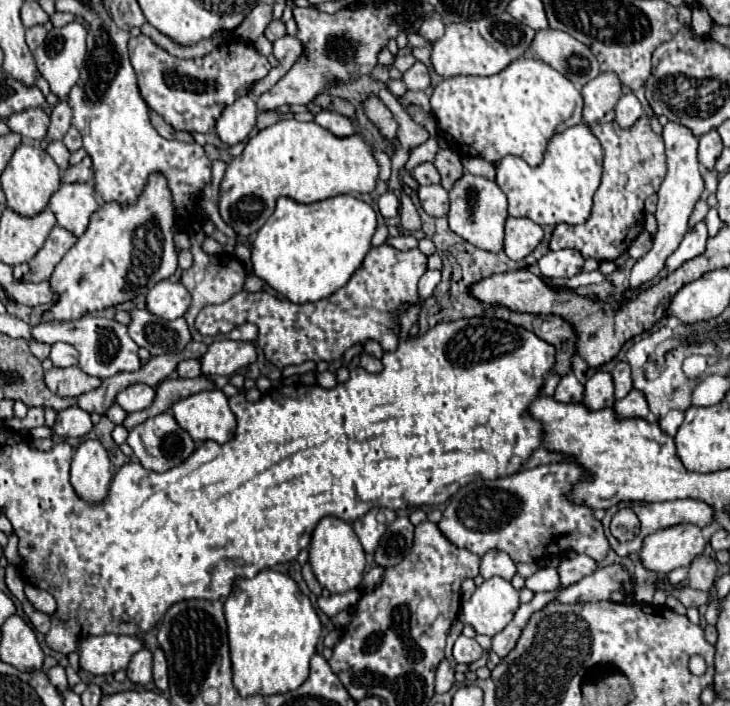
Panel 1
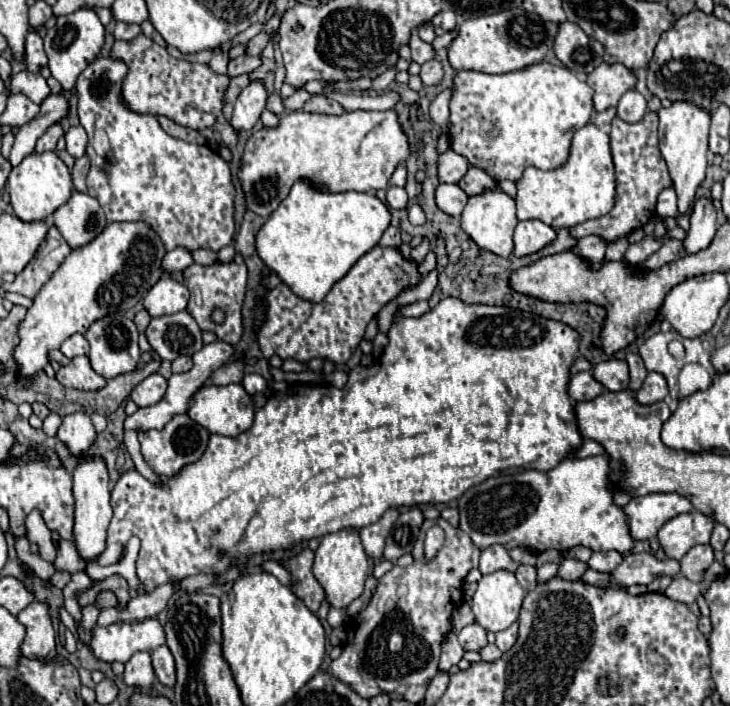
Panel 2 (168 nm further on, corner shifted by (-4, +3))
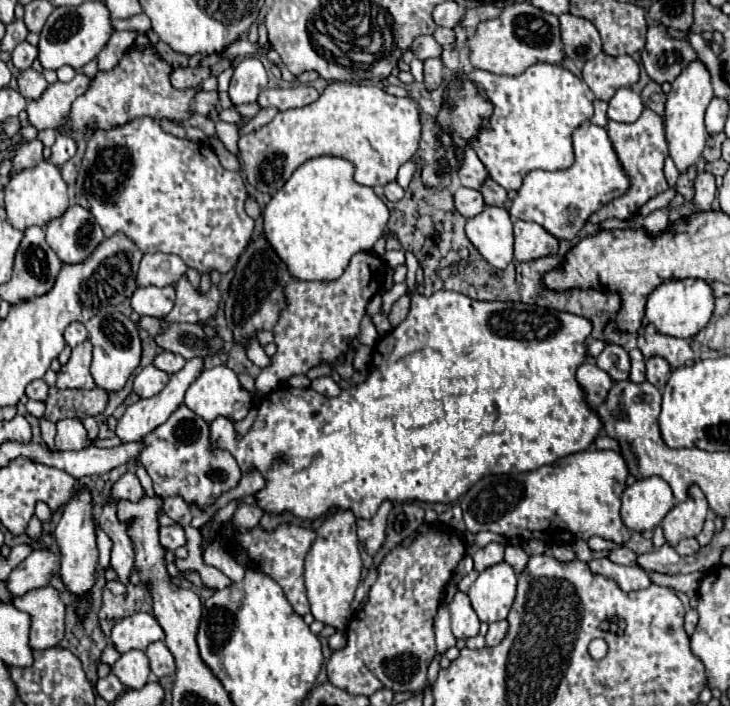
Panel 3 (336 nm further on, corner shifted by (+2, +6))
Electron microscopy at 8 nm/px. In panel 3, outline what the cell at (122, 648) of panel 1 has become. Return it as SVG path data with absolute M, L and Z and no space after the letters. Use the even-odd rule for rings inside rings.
M133 613L131 617L117 621L109 635L109 643L119 653L127 653L131 649L147 649L147 645L163 639L165 633L161 625L149 613Z

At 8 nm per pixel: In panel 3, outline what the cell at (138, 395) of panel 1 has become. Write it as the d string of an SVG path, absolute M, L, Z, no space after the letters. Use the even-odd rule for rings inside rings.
M147 365L141 369L141 373L137 373L137 377L133 381L133 391L141 399L149 399L149 397L155 397L157 393L161 393L163 387L167 385L167 381L169 381L167 373L163 373L155 365Z

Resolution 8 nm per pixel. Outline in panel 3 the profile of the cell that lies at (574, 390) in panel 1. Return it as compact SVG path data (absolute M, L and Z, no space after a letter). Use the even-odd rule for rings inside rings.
M583 363L579 369L577 369L577 381L581 385L581 389L585 391L585 399L591 407L597 407L601 405L601 401L605 401L613 381L611 377L597 369L595 363Z

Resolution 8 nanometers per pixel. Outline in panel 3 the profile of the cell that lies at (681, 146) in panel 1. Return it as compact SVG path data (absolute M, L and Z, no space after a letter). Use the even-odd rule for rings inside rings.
M695 61L693 65L689 65L689 69L685 69L685 73L681 73L681 77L677 77L677 81L671 83L663 121L665 121L665 139L669 145L669 155L673 157L679 173L685 173L689 167L693 167L703 153L705 139L707 139L703 115L711 99L713 99L711 77L707 67L701 61Z

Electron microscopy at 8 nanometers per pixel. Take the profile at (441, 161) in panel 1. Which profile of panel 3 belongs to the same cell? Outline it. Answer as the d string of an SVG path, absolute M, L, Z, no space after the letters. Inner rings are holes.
M485 179L479 193L483 195L485 203L489 203L489 205L505 207L505 203L507 203L507 191L501 189L501 185L497 185L493 179Z

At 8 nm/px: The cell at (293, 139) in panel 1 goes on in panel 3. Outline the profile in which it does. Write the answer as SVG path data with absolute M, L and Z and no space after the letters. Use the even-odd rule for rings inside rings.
M337 81L327 85L315 103L281 111L259 131L243 135L239 139L239 153L247 183L259 193L275 195L299 165L323 155L351 161L359 185L387 185L395 181L399 165L415 155L419 139L419 109L413 105L413 99L387 95L375 85Z

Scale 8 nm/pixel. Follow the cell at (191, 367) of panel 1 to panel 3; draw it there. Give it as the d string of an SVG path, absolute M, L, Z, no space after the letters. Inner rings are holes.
M159 353L157 357L155 357L155 361L153 361L153 365L157 367L157 369L161 369L161 371L165 371L165 373L177 373L179 369L183 369L183 365L185 365L185 359L181 357L181 355L175 355L175 353Z

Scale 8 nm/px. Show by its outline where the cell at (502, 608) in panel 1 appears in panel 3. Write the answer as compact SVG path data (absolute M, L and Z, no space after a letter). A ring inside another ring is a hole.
M505 561L481 571L467 593L479 621L495 623L507 619L515 599L515 585L517 575Z

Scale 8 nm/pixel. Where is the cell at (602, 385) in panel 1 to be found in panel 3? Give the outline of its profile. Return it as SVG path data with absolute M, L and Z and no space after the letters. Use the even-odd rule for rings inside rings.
M607 345L595 359L595 365L603 369L613 381L623 381L629 377L629 355L619 345Z

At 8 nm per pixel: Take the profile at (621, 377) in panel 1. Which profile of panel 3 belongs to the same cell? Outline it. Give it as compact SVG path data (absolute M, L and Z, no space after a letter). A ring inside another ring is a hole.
M631 349L629 357L631 357L631 375L629 375L629 379L633 383L643 383L645 381L645 359L643 359L641 351Z

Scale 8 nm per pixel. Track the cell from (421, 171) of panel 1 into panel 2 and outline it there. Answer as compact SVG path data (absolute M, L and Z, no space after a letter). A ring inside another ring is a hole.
M449 148L439 156L439 178L447 184L459 184L459 180L467 174L469 166L471 164L465 156L459 156Z

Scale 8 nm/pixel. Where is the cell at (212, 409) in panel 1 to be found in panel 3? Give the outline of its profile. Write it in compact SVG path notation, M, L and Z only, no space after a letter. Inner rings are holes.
M221 365L221 367L213 367L213 369L205 369L197 381L187 389L185 393L185 405L195 413L199 415L201 419L205 419L207 423L215 421L217 417L227 417L231 419L233 423L237 421L243 421L251 409L251 393L245 391L241 385L239 385L239 379L237 379L237 373L233 373L229 367Z

